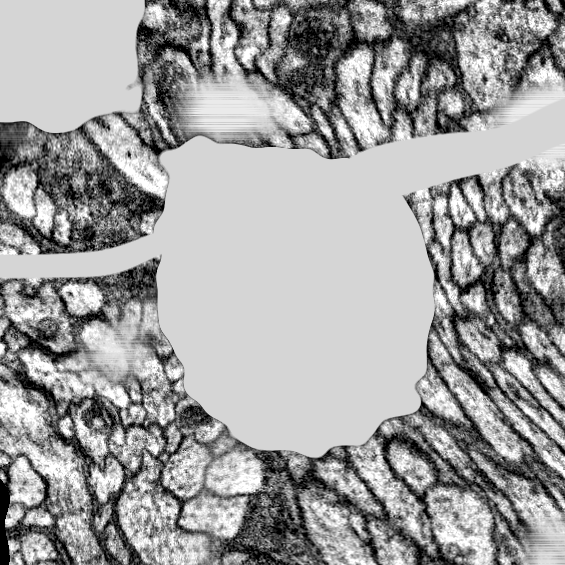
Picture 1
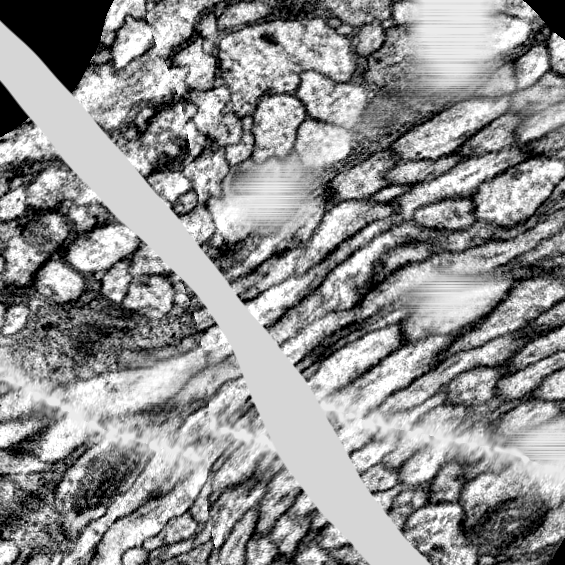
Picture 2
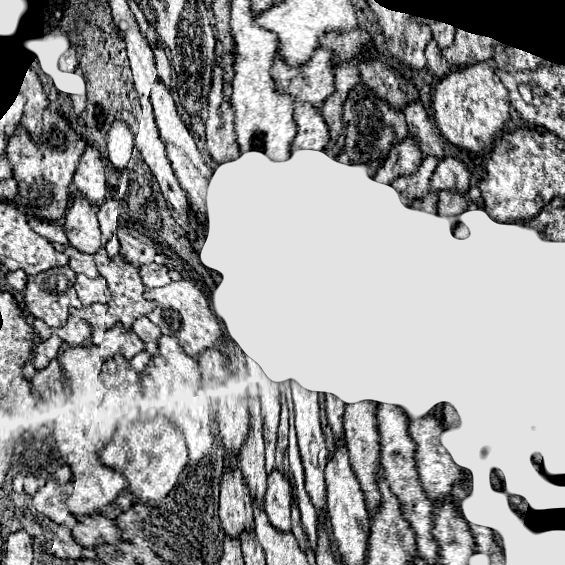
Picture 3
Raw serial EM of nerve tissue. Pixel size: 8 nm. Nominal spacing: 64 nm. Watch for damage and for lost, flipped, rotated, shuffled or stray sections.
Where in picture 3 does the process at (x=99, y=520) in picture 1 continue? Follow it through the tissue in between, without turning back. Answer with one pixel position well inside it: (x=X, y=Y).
(x=47, y=350)

